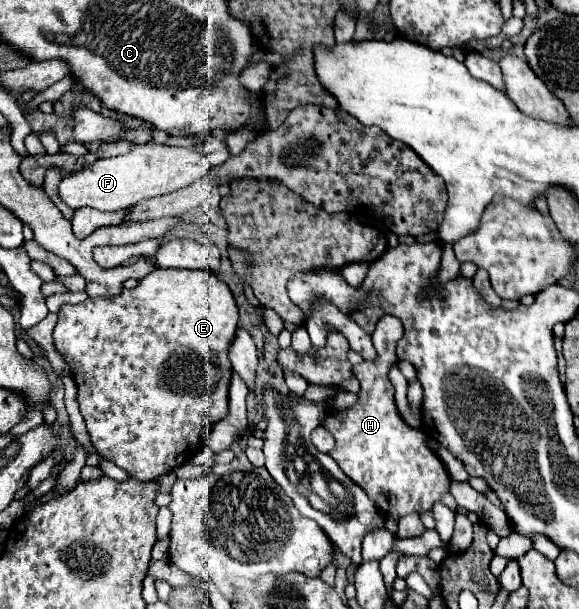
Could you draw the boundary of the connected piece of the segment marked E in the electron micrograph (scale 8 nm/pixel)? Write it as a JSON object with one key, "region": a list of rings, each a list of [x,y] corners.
{"region":[[[154,268],[146,278],[138,282],[136,288],[124,290],[122,294],[114,298],[88,298],[82,304],[62,304],[58,312],[58,324],[54,328],[54,346],[60,354],[64,354],[72,366],[74,366],[74,382],[78,386],[78,404],[80,404],[80,414],[86,420],[86,430],[90,434],[90,440],[96,448],[96,452],[126,470],[132,478],[136,480],[156,480],[158,476],[174,470],[176,466],[184,464],[188,458],[192,458],[200,446],[206,440],[208,428],[214,426],[218,420],[226,416],[226,404],[228,404],[228,382],[230,382],[230,372],[232,364],[228,360],[228,346],[234,338],[236,332],[236,322],[238,322],[238,308],[232,298],[230,288],[226,282],[222,282],[214,272],[206,270],[180,270],[180,268]]]}

